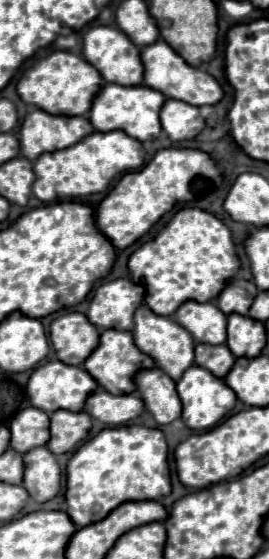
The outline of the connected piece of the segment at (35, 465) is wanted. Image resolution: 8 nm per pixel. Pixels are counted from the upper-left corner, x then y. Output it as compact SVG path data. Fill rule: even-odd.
M48 447L24 455L24 489L38 503L50 501L60 491L60 465Z

